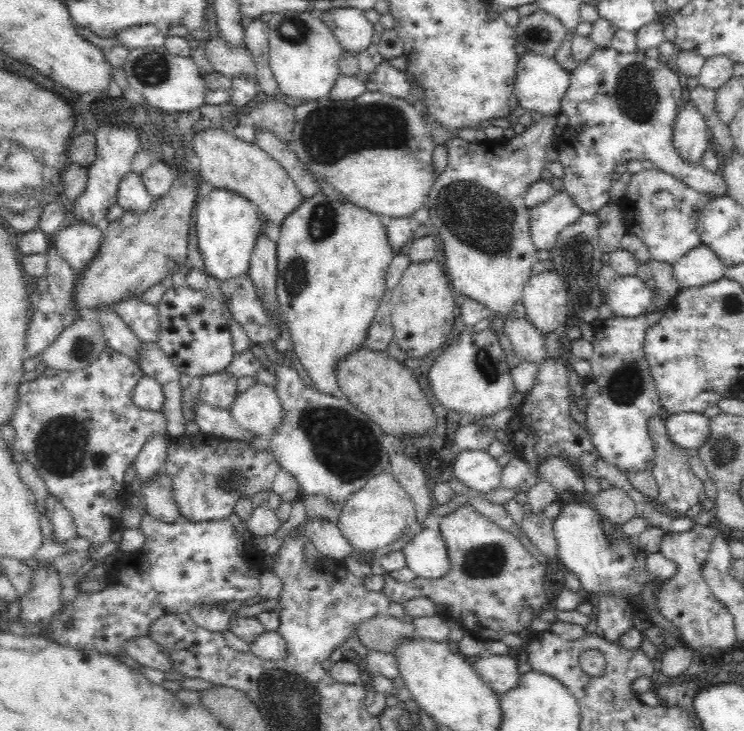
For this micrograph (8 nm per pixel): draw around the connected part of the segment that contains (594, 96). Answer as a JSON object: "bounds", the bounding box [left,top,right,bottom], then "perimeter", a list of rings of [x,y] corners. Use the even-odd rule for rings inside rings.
{"bounds":[555,46,726,214],"perimeter":[[[612,46],[595,49],[570,73],[570,86],[561,100],[561,114],[569,118],[555,147],[559,162],[563,166],[563,188],[580,206],[584,213],[592,214],[608,204],[608,191],[613,180],[612,174],[617,162],[630,159],[652,160],[653,166],[684,181],[684,184],[702,194],[726,195],[726,185],[721,171],[708,171],[698,163],[690,163],[678,154],[672,142],[672,125],[679,106],[682,104],[682,87],[678,75],[658,58],[645,57],[641,51],[634,54],[620,54]]]}

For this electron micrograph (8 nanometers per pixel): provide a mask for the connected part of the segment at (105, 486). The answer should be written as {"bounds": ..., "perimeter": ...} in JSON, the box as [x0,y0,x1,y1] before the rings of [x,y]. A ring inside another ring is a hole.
{"bounds":[11,347,166,545],"perimeter":[[[108,347],[100,356],[93,362],[88,368],[82,370],[72,370],[73,372],[60,372],[52,373],[47,372],[42,375],[41,378],[36,378],[32,382],[23,381],[18,388],[18,395],[16,395],[16,410],[12,416],[11,425],[16,431],[15,443],[13,452],[22,452],[25,459],[33,464],[34,468],[38,471],[40,478],[44,480],[49,496],[53,496],[60,501],[61,505],[64,505],[74,518],[76,524],[76,530],[79,536],[86,538],[90,541],[90,544],[98,545],[102,542],[109,540],[110,535],[114,531],[122,530],[124,528],[121,520],[121,512],[124,508],[124,496],[126,492],[124,490],[126,470],[132,466],[135,462],[135,458],[142,448],[142,445],[147,441],[148,437],[151,437],[152,433],[166,433],[166,421],[164,414],[160,411],[140,410],[131,401],[132,390],[134,386],[138,384],[140,378],[143,378],[145,374],[142,368],[137,363],[132,362],[129,358],[126,358],[123,354],[112,350]]]}

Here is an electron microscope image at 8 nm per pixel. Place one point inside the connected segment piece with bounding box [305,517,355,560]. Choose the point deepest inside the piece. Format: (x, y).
(327, 538)

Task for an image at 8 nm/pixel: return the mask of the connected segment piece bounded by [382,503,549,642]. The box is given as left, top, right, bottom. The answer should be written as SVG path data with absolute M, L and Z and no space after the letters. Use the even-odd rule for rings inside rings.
M468 503L445 516L440 522L439 530L448 549L450 572L434 580L420 577L404 583L396 582L388 573L384 574L382 591L391 602L402 605L416 597L428 597L436 605L436 614L460 621L466 632L485 642L502 640L506 634L516 634L528 629L534 618L541 614L542 606L549 601L544 593L544 565L524 549L520 539L508 534Z

